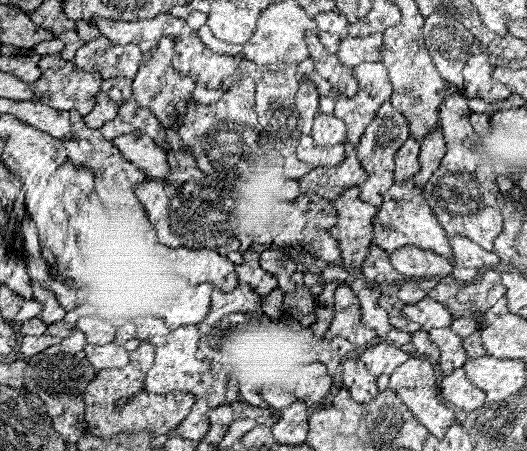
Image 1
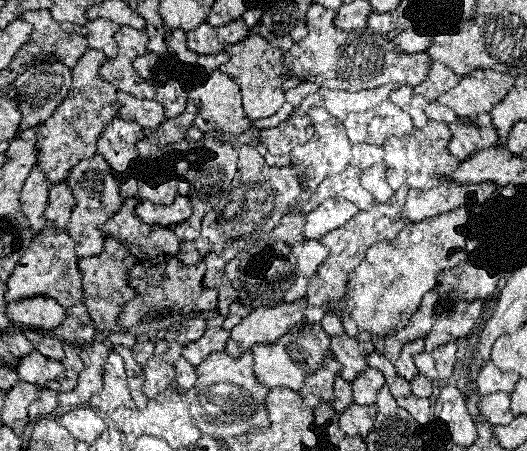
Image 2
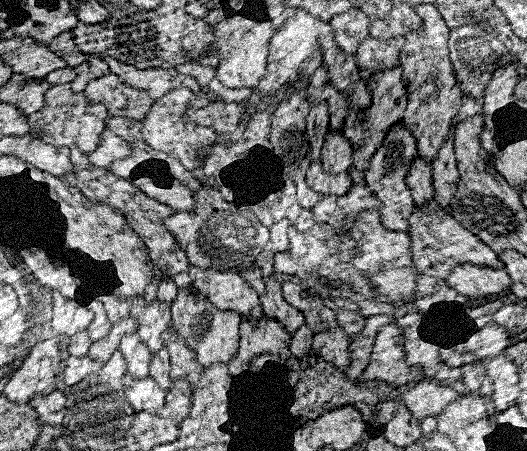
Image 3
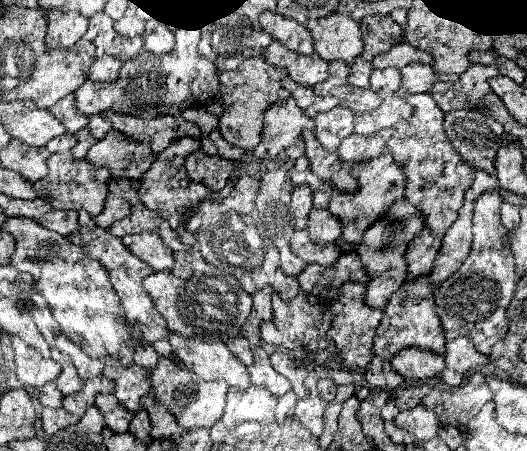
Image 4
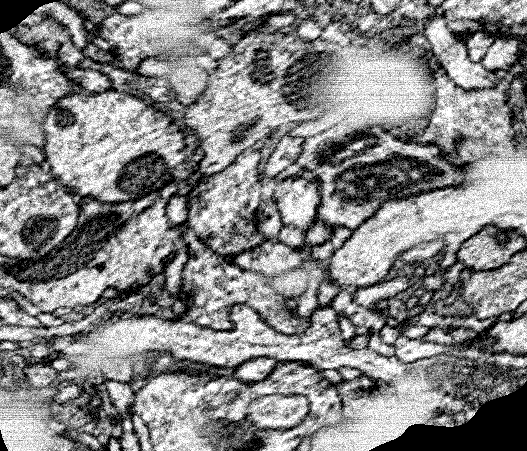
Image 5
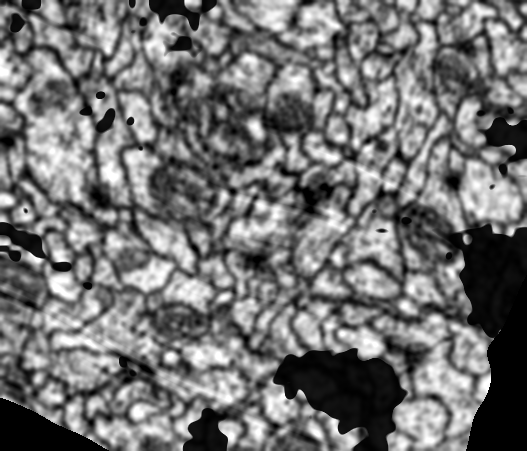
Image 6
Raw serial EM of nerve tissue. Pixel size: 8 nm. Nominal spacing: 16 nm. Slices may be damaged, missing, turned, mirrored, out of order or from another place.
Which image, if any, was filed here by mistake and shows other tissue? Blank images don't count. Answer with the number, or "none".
5

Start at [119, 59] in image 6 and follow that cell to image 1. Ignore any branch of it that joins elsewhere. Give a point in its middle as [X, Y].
[105, 112]

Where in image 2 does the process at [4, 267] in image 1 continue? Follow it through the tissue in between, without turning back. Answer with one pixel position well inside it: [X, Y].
[457, 322]

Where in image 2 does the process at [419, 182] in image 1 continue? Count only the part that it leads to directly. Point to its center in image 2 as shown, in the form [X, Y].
[33, 194]

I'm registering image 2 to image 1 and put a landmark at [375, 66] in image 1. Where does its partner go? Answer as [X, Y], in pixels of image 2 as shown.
[120, 123]

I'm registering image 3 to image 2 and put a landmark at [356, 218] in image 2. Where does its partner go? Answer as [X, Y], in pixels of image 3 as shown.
[133, 188]

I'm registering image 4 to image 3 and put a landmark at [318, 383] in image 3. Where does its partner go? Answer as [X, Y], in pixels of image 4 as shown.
[295, 450]

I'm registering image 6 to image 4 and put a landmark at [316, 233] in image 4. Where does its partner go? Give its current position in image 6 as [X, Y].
[330, 136]

